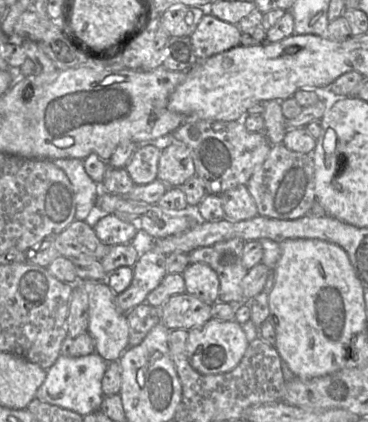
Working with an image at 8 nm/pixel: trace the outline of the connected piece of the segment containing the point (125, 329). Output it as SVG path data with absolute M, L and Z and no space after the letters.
M78 279L74 286L81 286L88 296L88 328L87 332L91 335L95 343L97 352L105 361L118 360L129 345L129 326L126 313L119 311L116 305L116 295L106 281L82 280Z

